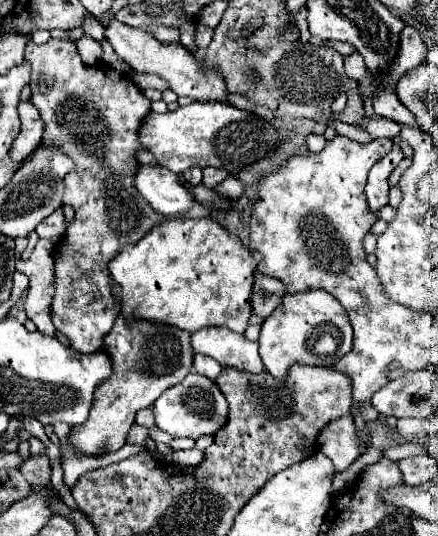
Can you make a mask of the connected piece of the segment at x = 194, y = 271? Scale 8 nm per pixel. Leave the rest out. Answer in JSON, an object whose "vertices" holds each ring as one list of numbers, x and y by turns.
{"vertices":[[203,218,203,220,165,220,161,224,157,224,145,238,141,238,137,244,133,246,125,246,123,252,113,258,109,262,109,274,111,274,111,280,113,280,113,294,115,298,119,300,119,314,125,318,125,324,133,322,133,320,147,320,147,322,159,322,159,324,169,324,169,326,177,326,181,330,187,330,187,332,197,332,201,328,209,328,209,326,223,326,223,328,229,328,233,332,239,332,243,334,247,324,249,324,249,318,251,318,251,304,249,304,249,296,251,296,251,288,253,288,253,274,255,274,255,266,257,266,257,260,259,260,259,254,245,248,237,236,229,234,223,226,219,226,217,222,209,220,209,218]]}

